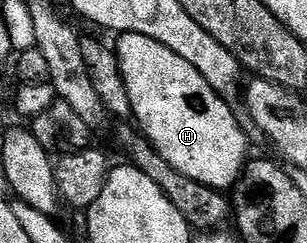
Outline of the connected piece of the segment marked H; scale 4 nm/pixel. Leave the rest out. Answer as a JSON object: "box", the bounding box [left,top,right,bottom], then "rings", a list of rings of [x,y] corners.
{"box":[115,32,249,190],"rings":[[[123,32],[116,37],[115,51],[119,58],[119,70],[123,70],[123,82],[127,82],[127,95],[131,98],[132,119],[141,135],[155,146],[179,174],[187,178],[195,178],[195,182],[203,182],[203,186],[211,186],[218,190],[229,190],[241,179],[249,152],[249,140],[232,112],[230,105],[217,91],[187,62],[187,58],[179,58],[175,50],[167,50],[163,42],[155,38],[147,38],[147,34]]]}

